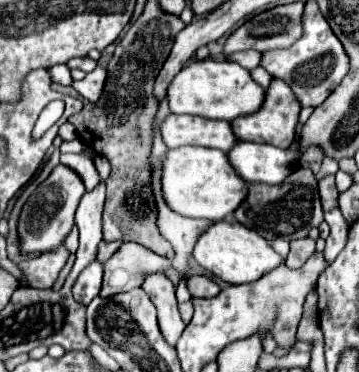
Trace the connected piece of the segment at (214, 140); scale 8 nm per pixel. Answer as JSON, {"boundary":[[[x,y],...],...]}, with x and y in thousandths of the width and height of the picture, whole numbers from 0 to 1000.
{"boundary":[[[471,306],[448,328],[443,355],[465,398],[565,392],[565,398],[604,398],[638,409],[638,398],[660,387],[660,371],[649,366],[638,328],[571,323],[560,312]]]}

